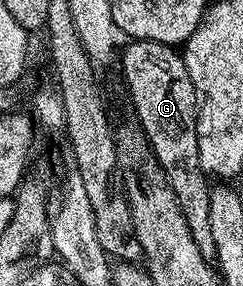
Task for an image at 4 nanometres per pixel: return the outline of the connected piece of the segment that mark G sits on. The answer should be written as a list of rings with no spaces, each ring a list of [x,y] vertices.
[[[147,39],[127,42],[120,51],[120,68],[138,114],[138,123],[146,134],[148,144],[158,164],[168,177],[168,185],[188,221],[192,241],[210,257],[214,255],[212,230],[209,225],[209,199],[211,184],[200,165],[200,145],[198,144],[198,94],[188,77],[186,63],[181,54],[171,44],[157,43]]]

